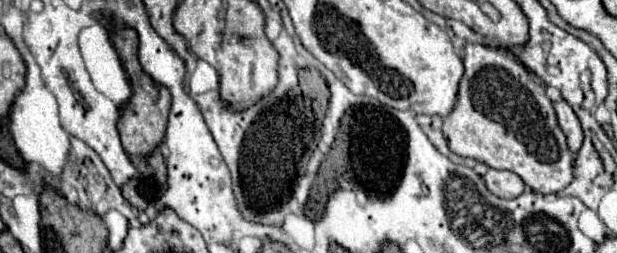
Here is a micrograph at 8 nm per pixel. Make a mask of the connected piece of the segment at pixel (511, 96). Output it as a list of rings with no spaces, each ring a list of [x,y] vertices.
[[[483,43],[465,45],[465,75],[459,83],[459,99],[455,109],[445,117],[443,135],[449,141],[449,149],[461,157],[471,157],[487,163],[493,169],[509,169],[517,173],[537,193],[559,193],[573,181],[573,157],[567,147],[565,135],[557,125],[551,99],[545,95],[545,87],[523,67],[519,59]]]

